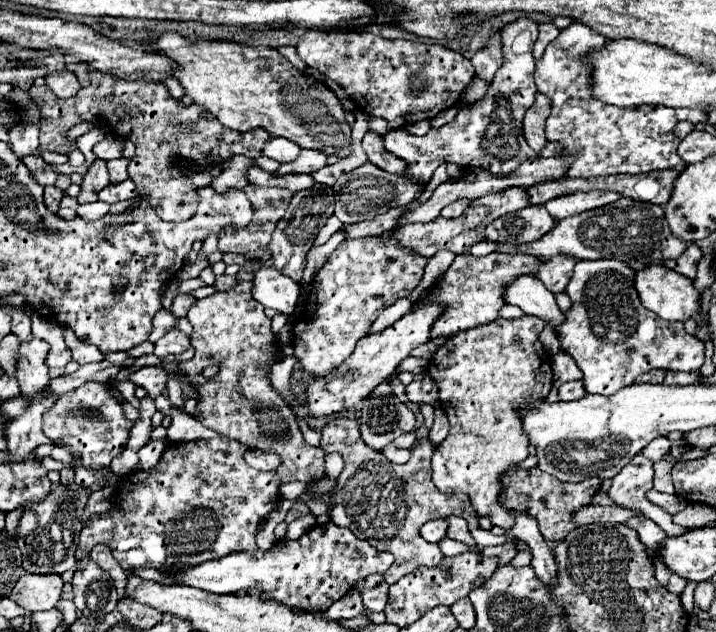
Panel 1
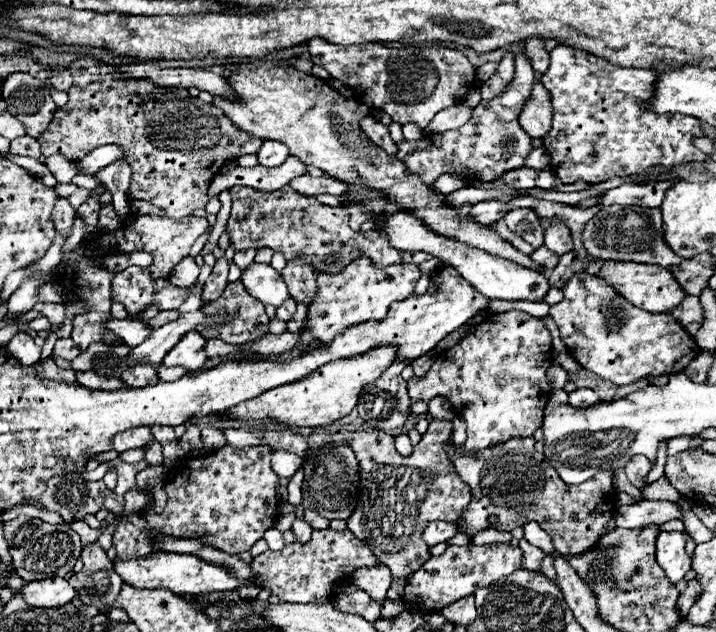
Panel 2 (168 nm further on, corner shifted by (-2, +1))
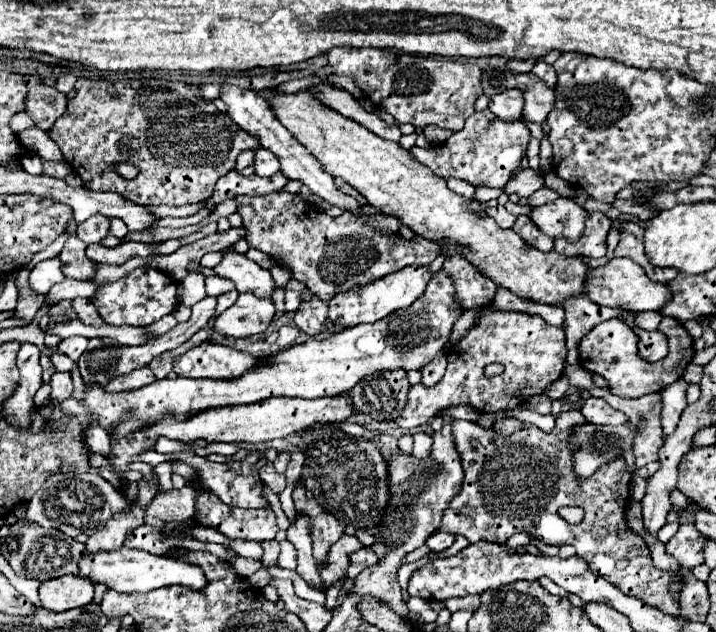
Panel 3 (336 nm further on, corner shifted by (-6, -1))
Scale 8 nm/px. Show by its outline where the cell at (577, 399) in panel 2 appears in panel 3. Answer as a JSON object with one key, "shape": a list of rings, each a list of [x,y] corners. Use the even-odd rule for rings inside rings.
{"shape":[[[596,397],[586,399],[580,411],[588,423],[596,423],[596,425],[622,425],[628,421],[624,413],[612,409],[604,399],[596,399]]]}

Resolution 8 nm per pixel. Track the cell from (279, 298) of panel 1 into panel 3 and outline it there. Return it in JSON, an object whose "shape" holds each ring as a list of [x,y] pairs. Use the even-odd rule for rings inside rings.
{"shape":[[[234,249],[224,253],[224,259],[214,267],[214,273],[230,279],[238,293],[254,293],[256,297],[270,297],[274,293],[274,279],[270,271],[264,271],[260,265]]]}

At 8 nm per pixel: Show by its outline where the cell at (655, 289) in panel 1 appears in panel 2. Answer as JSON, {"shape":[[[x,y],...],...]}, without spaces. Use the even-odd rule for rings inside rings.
{"shape":[[[608,261],[604,265],[604,269],[598,273],[600,277],[604,277],[606,281],[612,281],[612,285],[616,285],[618,293],[628,297],[632,303],[636,303],[636,307],[644,309],[644,311],[654,311],[654,313],[662,313],[662,311],[672,311],[676,309],[682,299],[686,297],[684,289],[678,285],[678,281],[674,281],[672,273],[660,265],[642,265],[642,263],[616,263],[616,261]]]}

